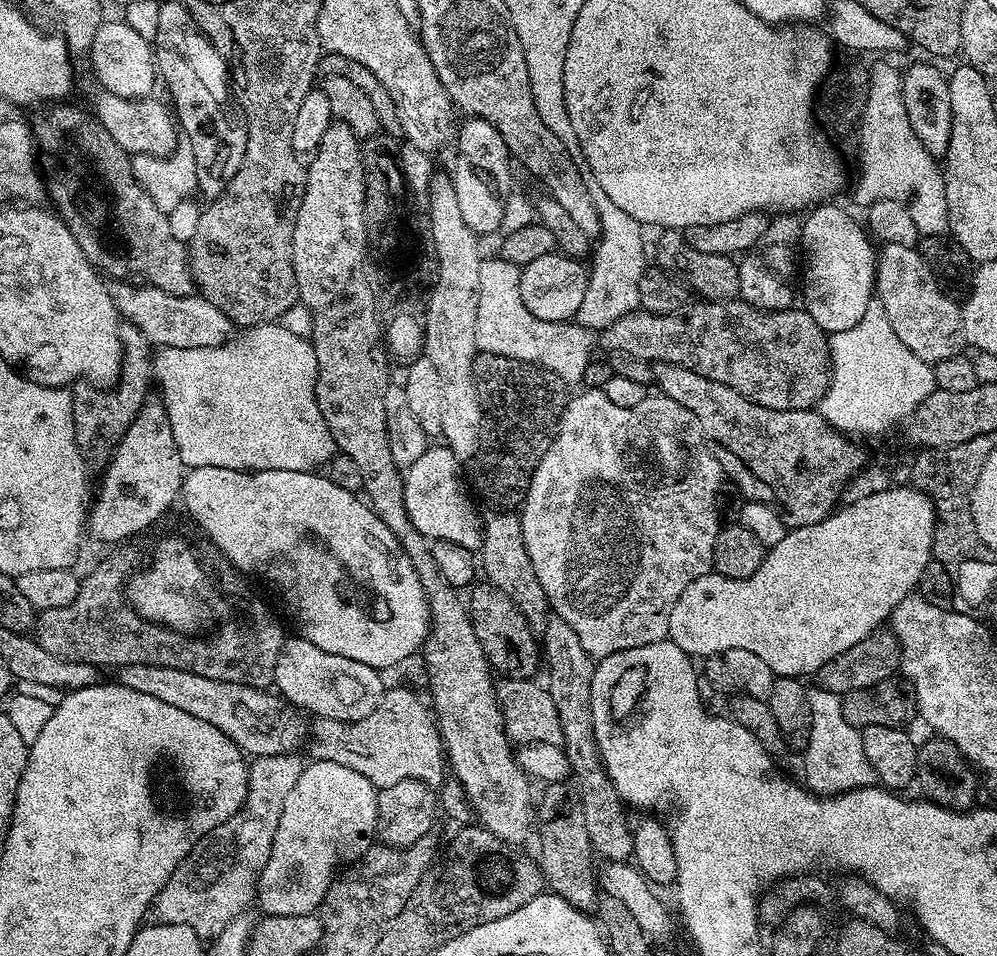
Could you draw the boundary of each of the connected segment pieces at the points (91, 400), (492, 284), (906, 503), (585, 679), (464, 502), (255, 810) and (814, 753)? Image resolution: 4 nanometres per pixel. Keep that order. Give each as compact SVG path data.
M124 322L120 326L120 342L124 346L124 357L120 363L120 379L116 381L114 386L105 390L103 387L87 382L77 382L71 385L72 421L76 427L76 443L80 445L81 449L100 448L103 444L115 445L121 434L130 426L130 422L134 422L134 418L138 414L138 410L144 405L144 401L149 399L148 384L150 388L150 377L154 372L154 364L150 359L150 352L148 356L148 351L150 351L148 340L137 327Z
M499 258L481 259L478 270L478 318L474 318L474 342L477 349L490 354L498 354L506 358L515 360L525 360L531 364L542 366L558 378L562 378L569 386L579 385L586 373L589 363L594 360L592 347L595 349L598 344L598 336L595 331L589 331L582 325L569 321L543 321L536 318L526 310L526 305L522 302L521 291L519 290L519 278L521 265L511 264Z
M891 486L885 492L871 494L868 498L861 498L837 507L822 522L814 522L814 526L802 526L788 530L777 545L769 547L765 551L762 566L758 566L758 570L754 570L754 574L750 574L750 578L741 580L726 578L715 570L707 572L702 578L694 578L694 582L690 582L686 586L686 590L682 590L678 602L674 602L674 610L670 610L668 639L675 642L687 656L693 658L719 656L731 648L751 650L754 654L758 654L758 658L762 658L762 662L766 662L766 666L770 666L770 670L776 676L811 677L819 668L826 666L826 662L830 662L830 658L838 658L838 654L842 654L842 650L850 650L850 646L862 642L862 638L866 638L866 634L881 627L891 617L894 606L898 606L898 602L902 602L902 598L913 595L917 591L922 578L922 570L926 570L928 563L934 559L932 543L936 529L936 511L932 500L919 488L907 487Z
M555 614L549 615L548 621L546 621L542 629L542 660L546 665L546 672L548 668L546 687L550 698L554 698L554 710L558 710L558 722L564 739L562 747L571 764L571 775L574 780L576 778L574 787L582 802L582 814L586 818L586 834L592 843L593 853L597 857L605 856L603 859L608 862L614 860L627 861L632 856L634 828L632 824L628 825L628 816L624 813L626 805L620 799L618 790L612 785L610 778L606 774L604 763L600 761L600 751L594 738L594 714L590 706L594 661L590 654L586 654L586 650L582 650L582 642L578 642L578 634L574 634L574 630L570 630L569 624L562 622L562 618Z
M446 446L439 447L427 448L422 458L418 458L418 462L411 464L403 473L406 514L429 541L458 542L458 546L479 549L484 537L482 516L476 513L476 508L460 481L462 461Z
M280 753L273 756L255 757L248 765L248 789L244 804L226 822L218 825L209 836L199 840L186 854L183 862L170 874L166 886L158 890L154 902L148 908L147 919L154 924L181 924L190 926L194 934L201 938L211 938L222 934L234 918L245 915L248 907L253 907L260 887L260 875L266 870L266 862L270 862L270 850L274 846L274 834L278 834L278 818L282 818L282 806L286 806L286 798L296 784L301 783L304 764L299 755Z
M819 686L808 688L808 701L812 725L808 744L802 749L804 756L803 783L817 794L839 794L853 792L856 788L866 788L877 783L874 766L862 750L861 729L854 727L842 714L842 699L830 690Z

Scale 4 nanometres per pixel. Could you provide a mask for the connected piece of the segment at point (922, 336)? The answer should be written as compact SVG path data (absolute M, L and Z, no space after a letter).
M886 244L879 249L874 296L882 310L886 310L894 334L927 364L935 366L942 358L959 356L965 351L961 305L955 304L955 299L941 288L916 248Z

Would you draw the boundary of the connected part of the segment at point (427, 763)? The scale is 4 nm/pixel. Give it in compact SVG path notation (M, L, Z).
M389 687L375 710L357 719L313 719L307 746L314 759L341 764L377 790L406 780L417 780L436 790L446 779L444 742L433 713L425 701L423 704L406 688Z

